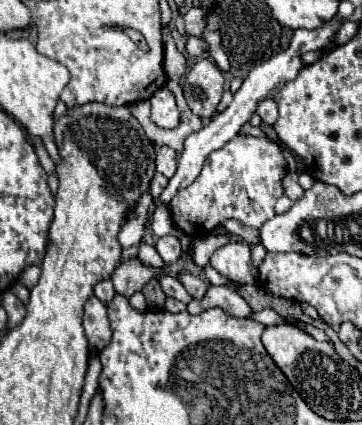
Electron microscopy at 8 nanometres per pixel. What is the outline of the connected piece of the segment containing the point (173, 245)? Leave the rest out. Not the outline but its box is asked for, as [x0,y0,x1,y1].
[156,235,182,265]

